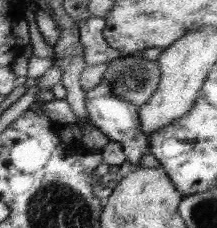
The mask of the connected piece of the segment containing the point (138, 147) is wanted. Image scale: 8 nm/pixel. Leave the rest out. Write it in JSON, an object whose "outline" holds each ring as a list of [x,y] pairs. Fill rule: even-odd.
{"outline":[[[104,79],[97,87],[86,91],[85,103],[88,119],[101,133],[107,135],[110,141],[123,144],[127,160],[133,169],[137,169],[140,166],[142,155],[149,152],[148,137],[141,129],[141,121],[137,117],[138,107],[129,101],[125,101],[124,98],[112,94],[111,85],[110,80]]]}

